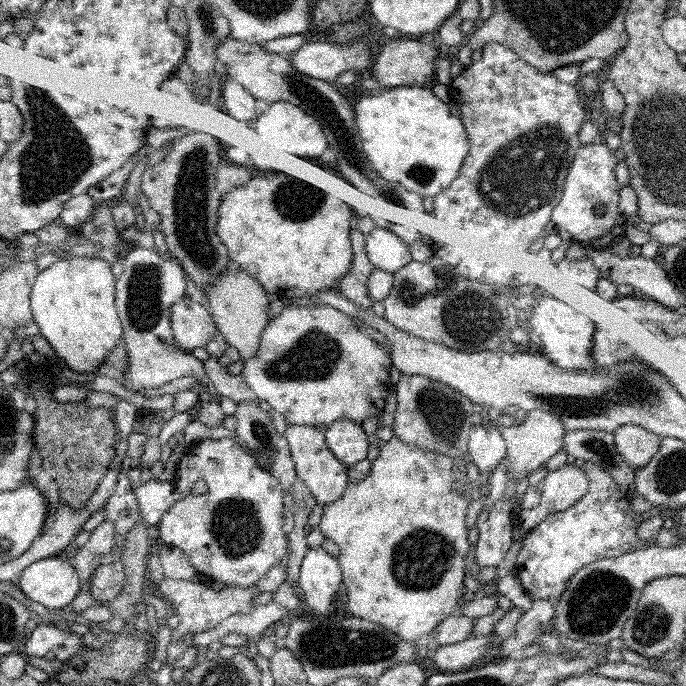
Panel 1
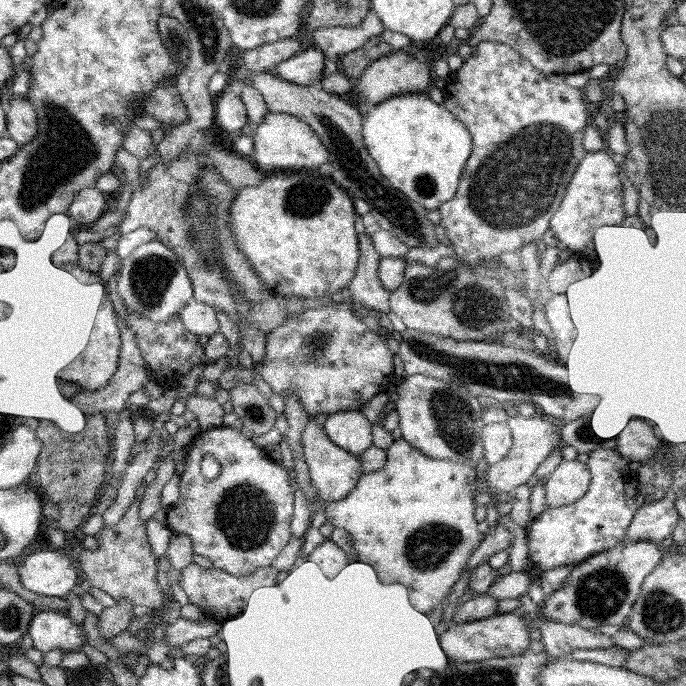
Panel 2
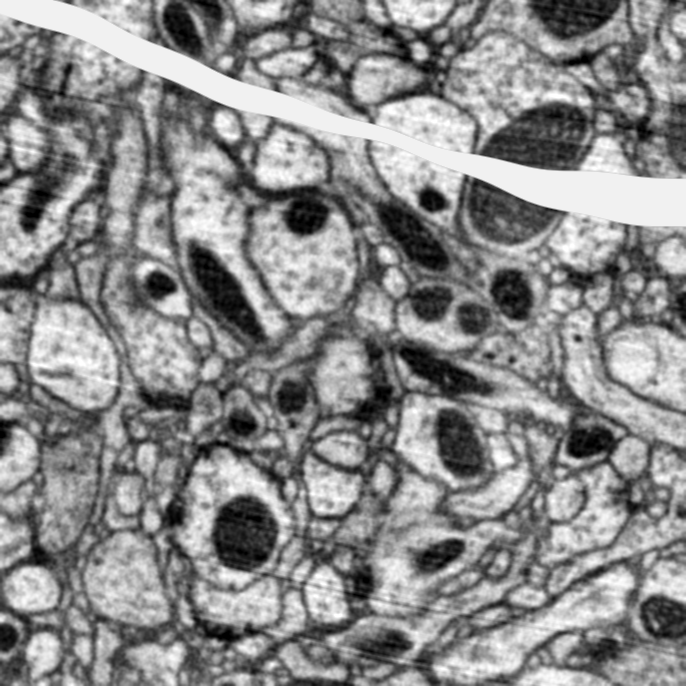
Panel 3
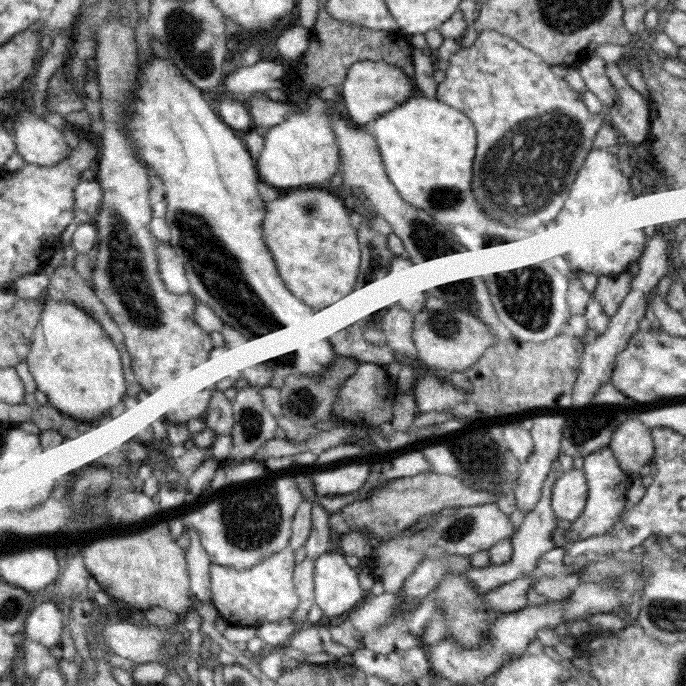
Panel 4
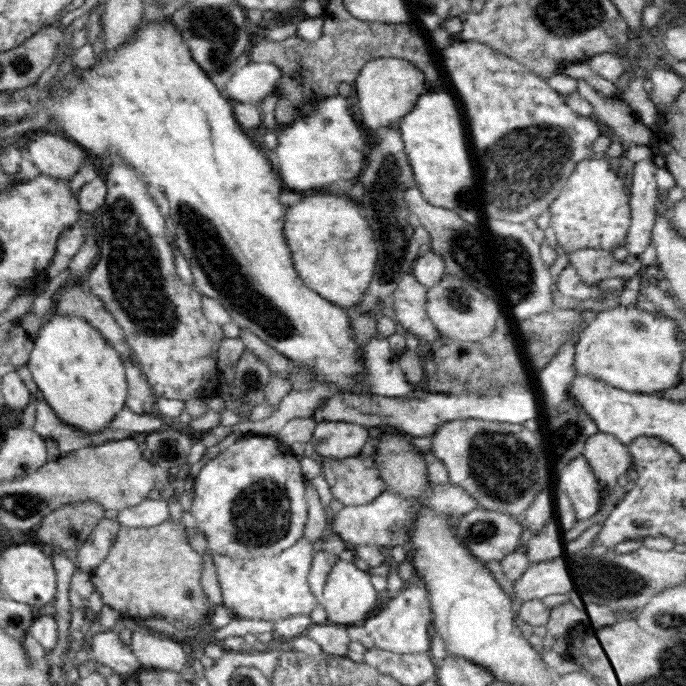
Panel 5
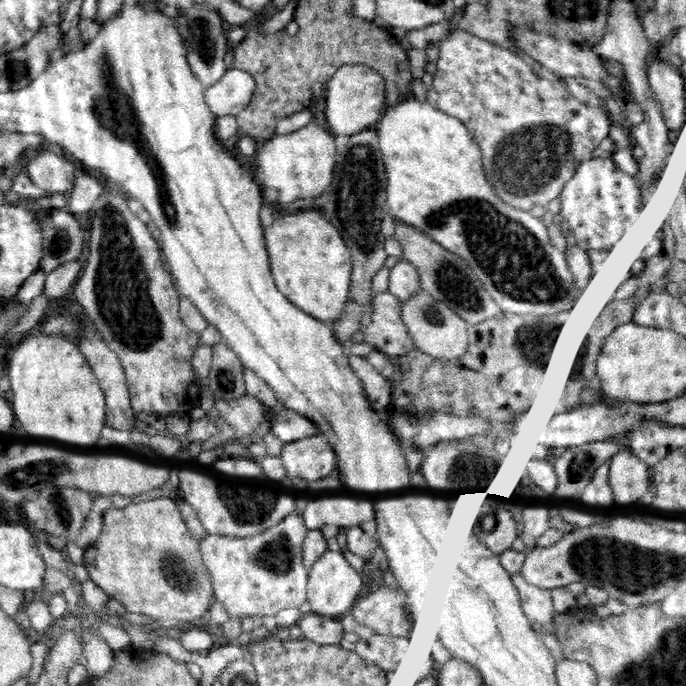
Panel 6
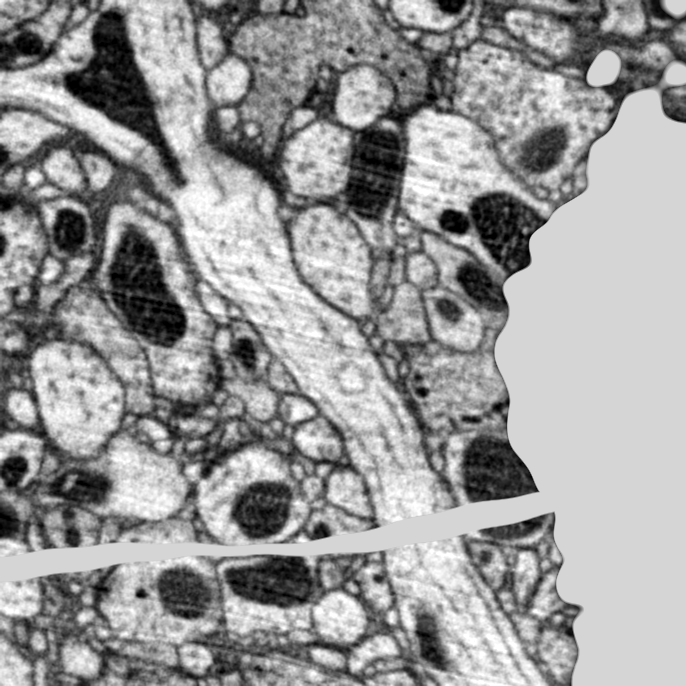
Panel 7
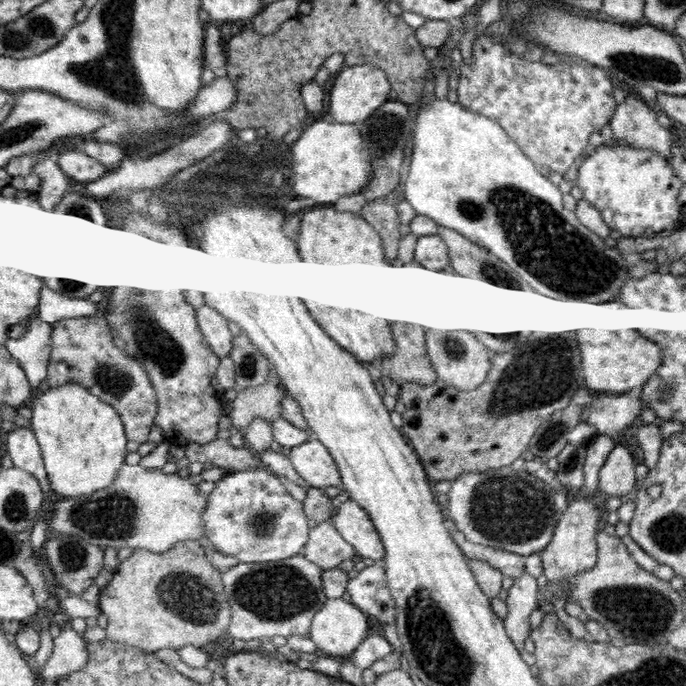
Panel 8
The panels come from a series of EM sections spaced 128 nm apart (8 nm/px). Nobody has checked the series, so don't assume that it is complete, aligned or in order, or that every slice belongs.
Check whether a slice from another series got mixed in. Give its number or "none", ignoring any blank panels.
none

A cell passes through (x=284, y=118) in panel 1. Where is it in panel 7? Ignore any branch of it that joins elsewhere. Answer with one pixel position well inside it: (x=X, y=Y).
(x=317, y=162)

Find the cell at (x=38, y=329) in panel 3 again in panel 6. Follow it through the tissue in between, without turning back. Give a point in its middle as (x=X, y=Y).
(x=54, y=394)

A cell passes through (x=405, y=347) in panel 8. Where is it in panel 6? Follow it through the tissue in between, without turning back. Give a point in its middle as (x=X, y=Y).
(x=386, y=334)

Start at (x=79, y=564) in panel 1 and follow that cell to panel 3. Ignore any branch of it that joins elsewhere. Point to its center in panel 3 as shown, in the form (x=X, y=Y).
(x=128, y=494)

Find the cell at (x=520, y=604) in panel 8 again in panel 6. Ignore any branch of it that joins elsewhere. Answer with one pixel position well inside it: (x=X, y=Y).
(x=536, y=516)

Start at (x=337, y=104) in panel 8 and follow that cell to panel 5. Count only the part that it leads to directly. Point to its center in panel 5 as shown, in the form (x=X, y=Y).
(x=389, y=88)

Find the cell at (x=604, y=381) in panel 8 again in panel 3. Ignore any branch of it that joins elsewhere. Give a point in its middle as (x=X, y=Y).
(x=659, y=365)

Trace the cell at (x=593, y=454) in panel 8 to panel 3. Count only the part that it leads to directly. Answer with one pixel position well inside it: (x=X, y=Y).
(x=607, y=508)

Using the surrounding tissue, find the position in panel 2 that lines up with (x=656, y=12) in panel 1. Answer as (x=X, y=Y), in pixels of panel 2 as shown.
(x=652, y=21)

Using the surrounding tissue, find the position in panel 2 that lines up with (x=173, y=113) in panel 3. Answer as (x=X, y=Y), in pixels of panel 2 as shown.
(x=177, y=99)

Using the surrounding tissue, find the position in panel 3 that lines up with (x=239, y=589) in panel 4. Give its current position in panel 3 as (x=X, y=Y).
(x=232, y=604)

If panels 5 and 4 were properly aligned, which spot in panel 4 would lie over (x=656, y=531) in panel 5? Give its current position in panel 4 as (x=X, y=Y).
(x=669, y=527)

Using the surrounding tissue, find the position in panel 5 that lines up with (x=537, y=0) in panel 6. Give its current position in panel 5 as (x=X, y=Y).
(x=534, y=6)

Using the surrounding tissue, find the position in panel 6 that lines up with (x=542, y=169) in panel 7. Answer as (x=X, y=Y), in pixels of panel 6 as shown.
(x=532, y=177)

